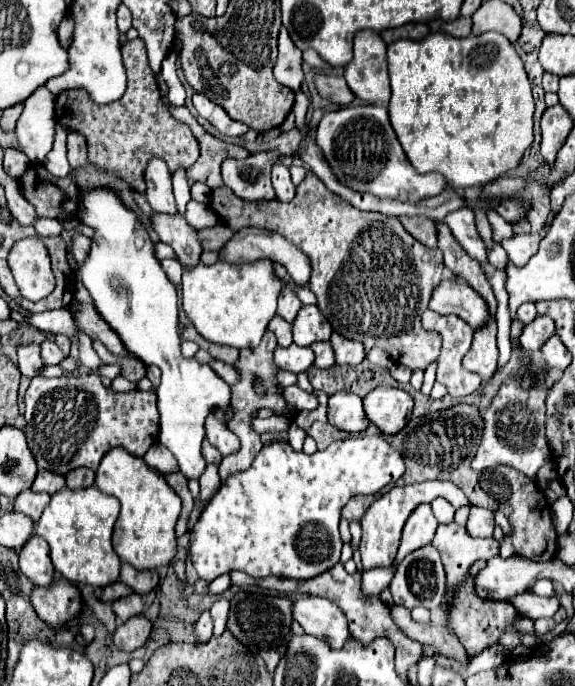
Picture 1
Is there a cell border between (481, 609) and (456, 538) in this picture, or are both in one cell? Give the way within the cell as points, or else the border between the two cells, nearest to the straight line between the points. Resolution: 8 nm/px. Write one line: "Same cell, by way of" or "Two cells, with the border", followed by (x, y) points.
Two cells, with the border (450, 590), (454, 589), (454, 587), (459, 587), (460, 583), (464, 583), (470, 577), (471, 566), (477, 560), (486, 559)

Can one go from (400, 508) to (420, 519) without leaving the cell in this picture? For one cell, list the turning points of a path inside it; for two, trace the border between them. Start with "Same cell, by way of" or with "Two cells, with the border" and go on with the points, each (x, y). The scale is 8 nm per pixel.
Two cells, with the border (394, 563), (400, 546), (402, 531), (409, 516), (417, 506), (420, 506), (422, 503), (430, 503)

